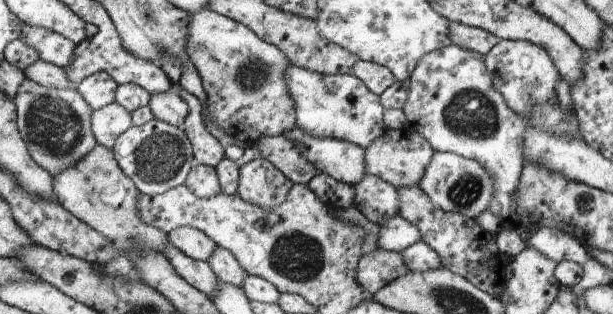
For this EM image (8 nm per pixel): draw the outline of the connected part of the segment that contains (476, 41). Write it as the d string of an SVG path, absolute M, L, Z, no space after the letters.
M455 22L450 24L450 39L456 46L471 50L478 56L484 56L491 51L500 40L484 29Z

